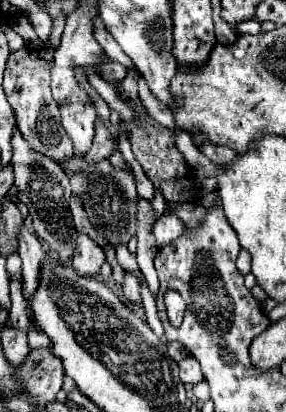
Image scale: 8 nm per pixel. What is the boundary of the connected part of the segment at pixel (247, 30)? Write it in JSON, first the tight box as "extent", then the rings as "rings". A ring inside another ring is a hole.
{"extent":[237,20,263,36],"rings":[[[247,20],[247,22],[239,24],[237,30],[239,30],[239,34],[255,34],[255,36],[263,34],[263,28],[261,28],[259,20]]]}

